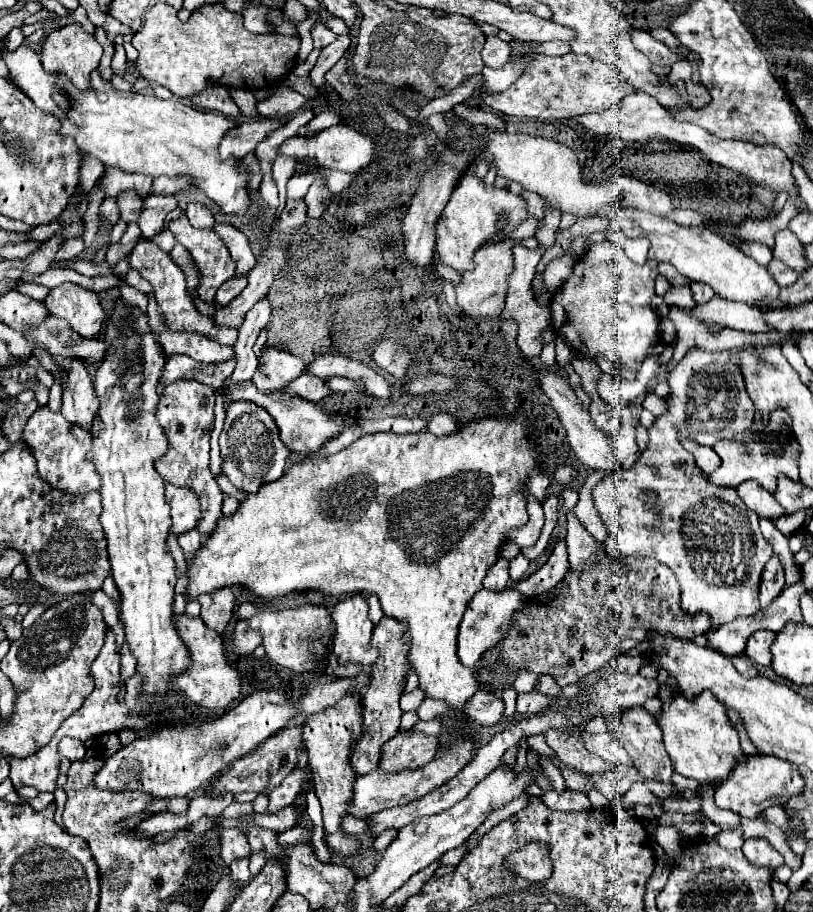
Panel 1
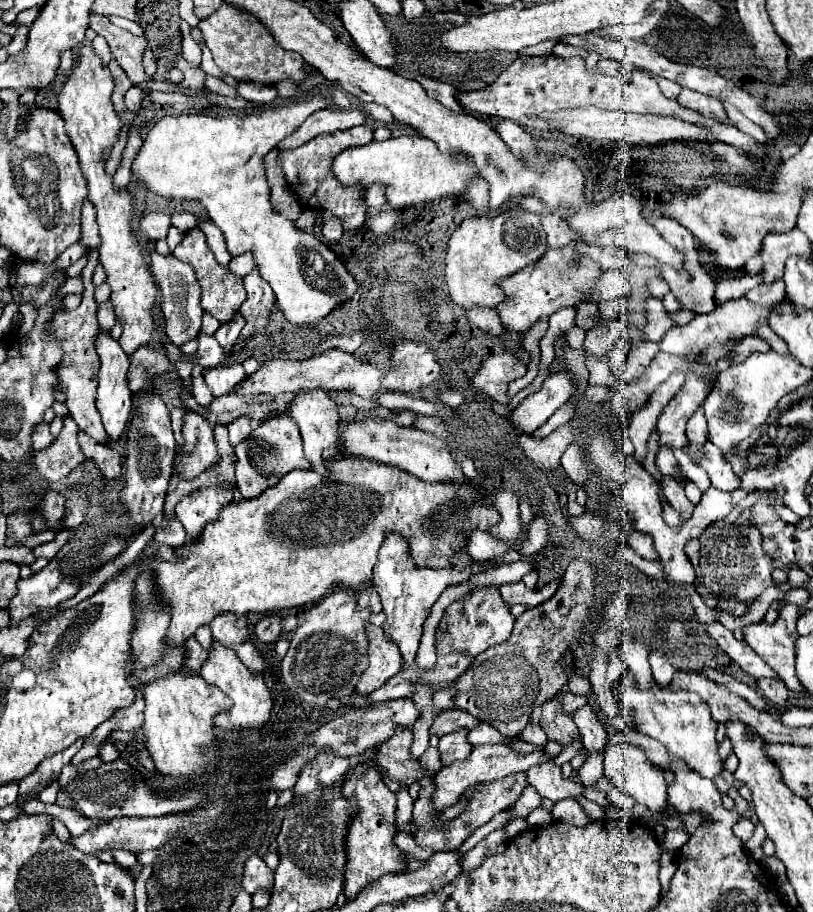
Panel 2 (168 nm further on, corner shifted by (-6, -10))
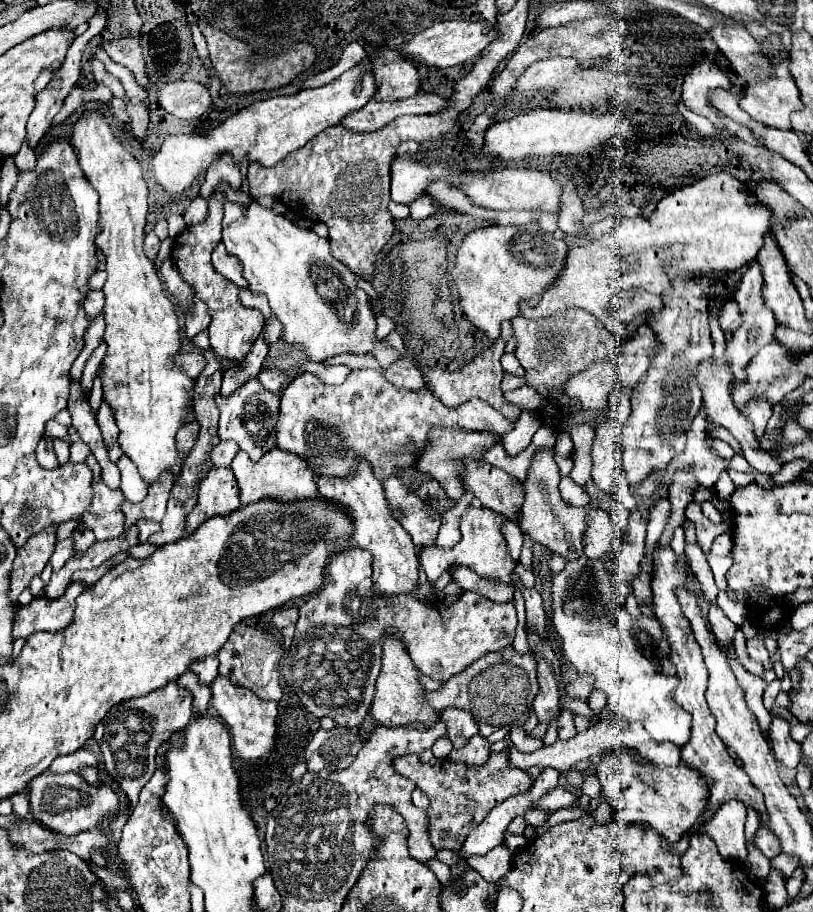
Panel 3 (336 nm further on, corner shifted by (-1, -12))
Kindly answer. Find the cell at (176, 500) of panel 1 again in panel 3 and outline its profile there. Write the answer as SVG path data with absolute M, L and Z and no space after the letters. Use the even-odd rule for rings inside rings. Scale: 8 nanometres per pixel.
M213 468L201 482L199 498L187 516L187 534L193 534L211 516L229 516L239 510L239 486L231 468Z

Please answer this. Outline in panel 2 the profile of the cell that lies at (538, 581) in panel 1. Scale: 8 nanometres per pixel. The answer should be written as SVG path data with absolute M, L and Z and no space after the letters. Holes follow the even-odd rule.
M560 578L558 580L552 580L548 582L544 588L536 588L536 590L530 590L526 588L522 582L514 582L514 584L504 584L500 586L500 594L502 594L502 600L506 604L524 604L524 606L536 606L536 604L542 604L546 602L548 598L552 598L552 594L560 588Z

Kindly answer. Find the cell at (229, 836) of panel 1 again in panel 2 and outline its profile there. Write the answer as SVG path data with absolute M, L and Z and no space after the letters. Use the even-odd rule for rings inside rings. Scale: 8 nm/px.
M252 854L246 862L244 862L244 872L242 872L242 888L248 894L254 894L256 890L272 890L272 880L274 874L272 870L256 856Z

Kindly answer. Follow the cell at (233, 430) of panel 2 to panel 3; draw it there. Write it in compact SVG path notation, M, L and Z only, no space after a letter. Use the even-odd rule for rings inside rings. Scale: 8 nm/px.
M219 442L217 448L211 450L211 462L215 468L219 468L219 466L225 468L231 464L231 460L235 458L237 452L239 452L239 446L235 446L233 442Z

